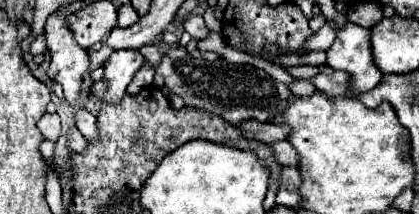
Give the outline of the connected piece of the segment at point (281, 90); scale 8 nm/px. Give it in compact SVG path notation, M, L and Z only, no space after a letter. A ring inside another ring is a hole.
M175 47L165 53L157 71L163 75L169 93L181 95L185 99L185 105L217 113L233 125L249 119L257 119L263 123L273 121L287 109L289 101L295 97L287 85L271 79L269 73L265 73L263 69L257 69L253 65L233 65L223 59L217 59L213 63L193 59L185 51L185 47Z

